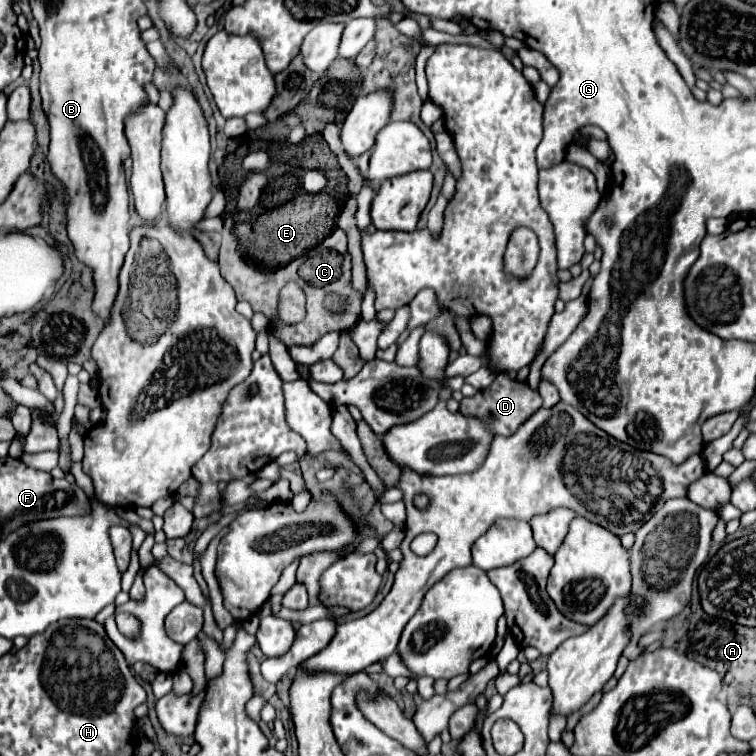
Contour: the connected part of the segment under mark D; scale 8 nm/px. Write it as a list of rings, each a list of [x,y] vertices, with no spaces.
[[[500,373],[488,389],[482,389],[474,397],[460,401],[460,411],[464,415],[476,415],[480,419],[486,419],[494,435],[512,435],[540,407],[542,407],[542,399],[538,391],[532,391],[526,383],[514,383],[506,379],[504,373]]]

